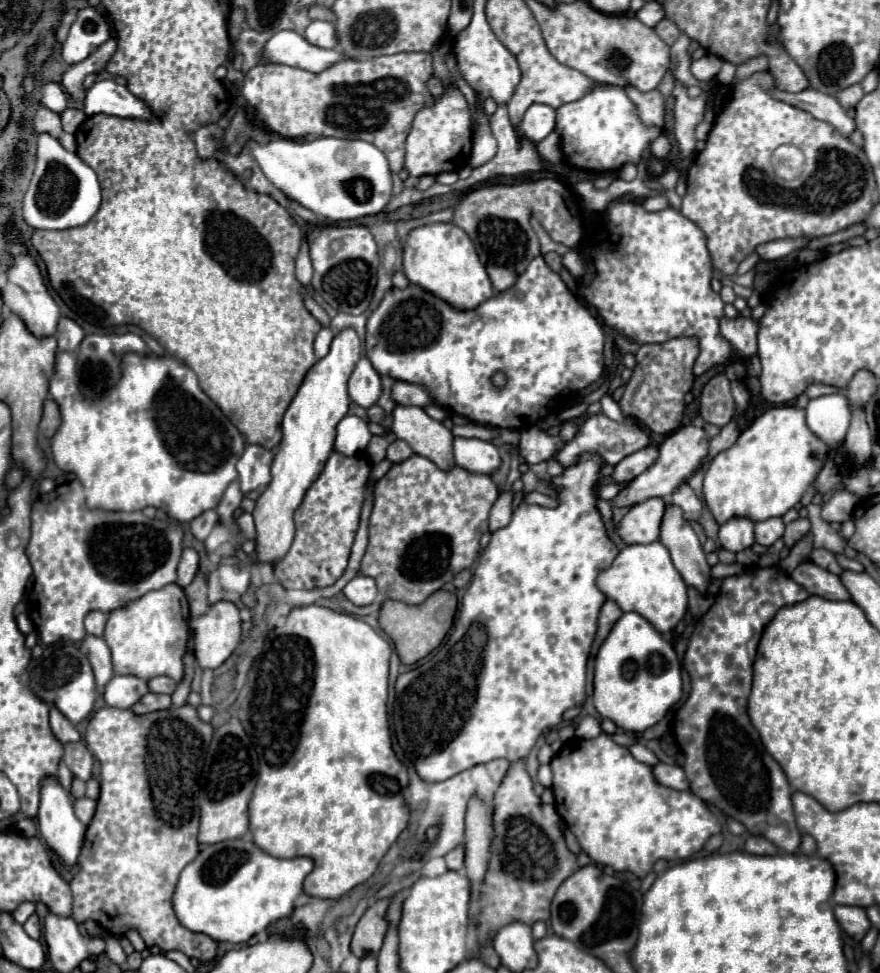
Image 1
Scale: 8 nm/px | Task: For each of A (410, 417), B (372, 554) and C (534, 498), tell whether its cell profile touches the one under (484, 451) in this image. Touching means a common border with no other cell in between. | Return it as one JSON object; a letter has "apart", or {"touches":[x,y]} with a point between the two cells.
{"A":{"touches":[452,450]},"B":{"touches":[471,471]},"C":"apart"}

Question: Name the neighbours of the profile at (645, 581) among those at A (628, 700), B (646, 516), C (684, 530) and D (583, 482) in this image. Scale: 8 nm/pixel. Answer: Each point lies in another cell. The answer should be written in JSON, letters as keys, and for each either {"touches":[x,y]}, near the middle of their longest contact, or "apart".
{"A":{"touches":[647,620]},"B":{"touches":[642,543]},"C":{"touches":[674,566]},"D":{"touches":[600,572]}}

